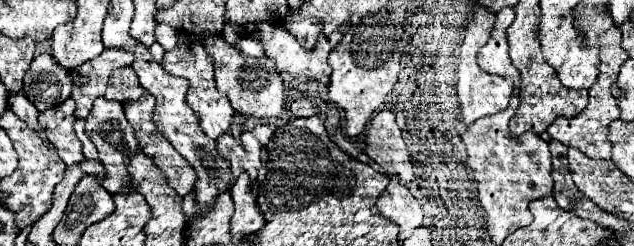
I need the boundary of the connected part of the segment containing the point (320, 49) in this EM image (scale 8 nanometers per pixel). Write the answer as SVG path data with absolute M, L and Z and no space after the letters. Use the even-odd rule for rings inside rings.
M233 24L233 28L241 34L241 36L249 36L249 38L255 38L255 40L261 40L263 48L265 48L265 56L275 60L277 68L283 68L283 72L287 74L293 74L293 76L305 76L305 78L319 78L319 74L329 74L331 76L331 66L327 62L327 56L331 52L331 46L327 42L327 38L321 34L317 38L317 44L313 50L305 50L301 48L301 44L295 40L293 34L289 34L287 30L283 30L279 24L249 24L247 26L237 26Z

